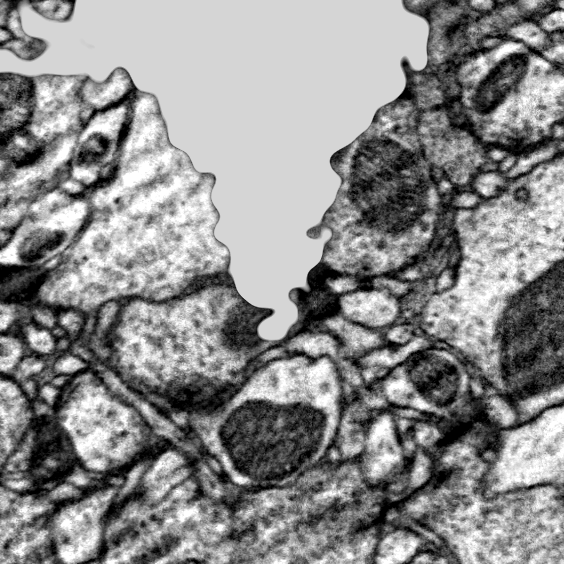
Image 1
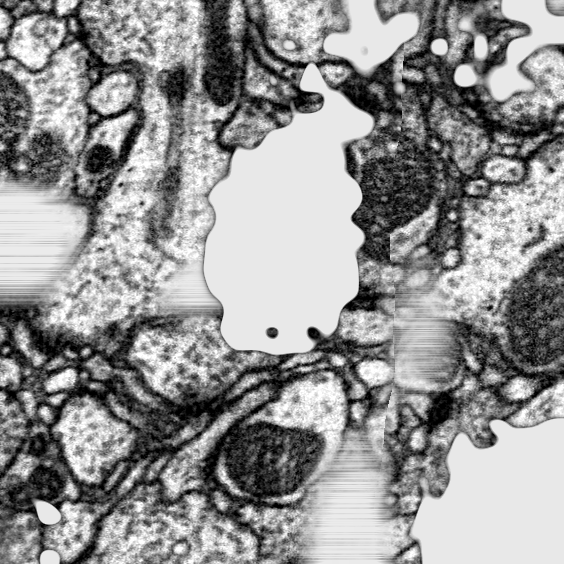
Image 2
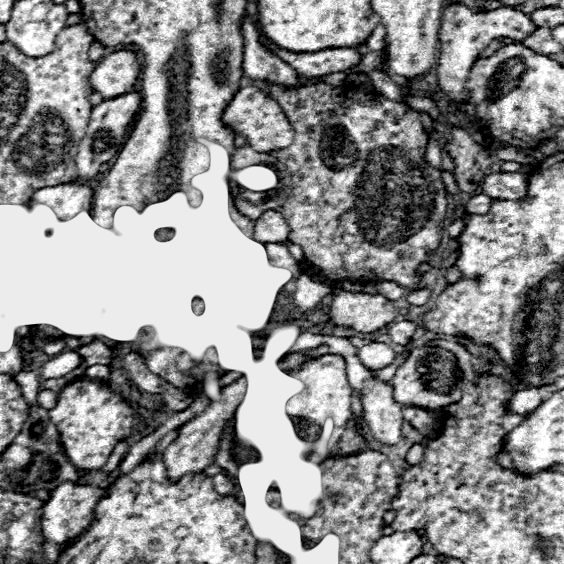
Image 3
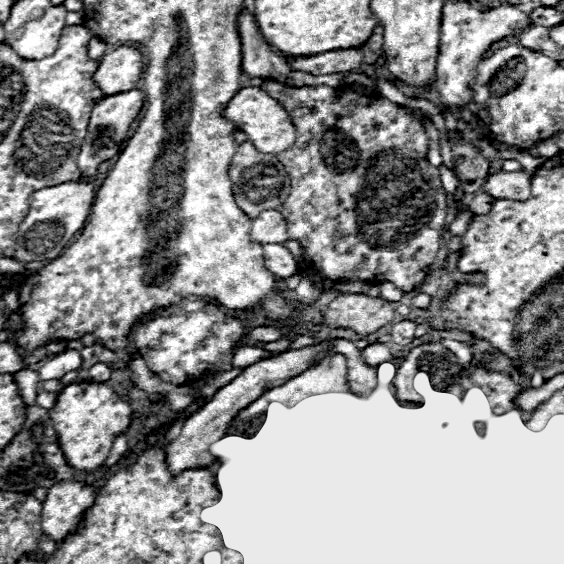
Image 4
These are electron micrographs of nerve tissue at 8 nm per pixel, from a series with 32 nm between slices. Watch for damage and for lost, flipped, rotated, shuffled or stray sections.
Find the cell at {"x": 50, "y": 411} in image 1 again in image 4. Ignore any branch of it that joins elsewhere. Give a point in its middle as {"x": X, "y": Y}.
{"x": 34, "y": 460}

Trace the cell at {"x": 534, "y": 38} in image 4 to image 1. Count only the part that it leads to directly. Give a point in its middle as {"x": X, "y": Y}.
{"x": 562, "y": 53}

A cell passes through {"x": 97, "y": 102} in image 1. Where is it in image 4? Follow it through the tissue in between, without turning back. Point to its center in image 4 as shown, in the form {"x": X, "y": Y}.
{"x": 121, "y": 71}

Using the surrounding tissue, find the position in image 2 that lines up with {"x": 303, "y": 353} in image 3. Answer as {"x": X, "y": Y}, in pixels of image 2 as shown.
{"x": 303, "y": 369}

